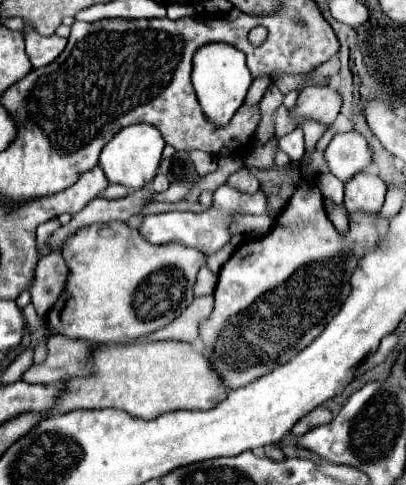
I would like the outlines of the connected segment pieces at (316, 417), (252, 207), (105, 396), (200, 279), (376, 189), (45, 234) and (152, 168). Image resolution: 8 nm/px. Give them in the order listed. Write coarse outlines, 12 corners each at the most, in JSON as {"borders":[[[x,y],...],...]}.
{"borders":[[[319,406],[293,426],[291,434],[301,436],[311,428],[333,420],[331,410]],[[219,186],[201,214],[145,216],[137,228],[151,244],[183,242],[217,252],[237,214],[269,214],[267,196]],[[187,342],[99,346],[57,408],[143,420],[227,396]],[[201,268],[195,296],[213,294],[217,274]],[[357,174],[345,184],[349,214],[379,212],[387,186]],[[58,218],[51,219],[38,226],[36,242],[45,246],[47,239],[57,228]],[[133,124],[103,148],[109,182],[135,190],[157,174],[165,142]]]}

